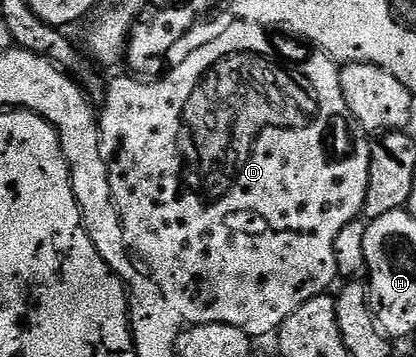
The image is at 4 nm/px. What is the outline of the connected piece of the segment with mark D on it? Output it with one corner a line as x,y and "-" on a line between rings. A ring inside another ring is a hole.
240,19
234,20
234,22
234,25
227,26
218,37
213,37
210,41
203,42
198,49
191,50
166,77
161,77
158,81
145,81
149,79
142,79
137,75
128,75
129,77
115,78
110,85
108,82
103,93
105,106
99,109
99,128
101,131
101,154
107,163
107,175
111,179
113,202
117,204
117,210
125,228
125,242
129,252
143,266
144,272
148,273
155,284
161,288
161,294
165,296
167,307
171,307
171,311
175,311
182,322
188,323
190,326
230,325
231,327
239,327
239,331
246,333
250,339
258,339
257,337
265,337
268,333
270,335
276,334
280,330
281,324
292,313
299,311
299,307
303,307
303,303
328,294
333,281
338,280
337,268
335,267
335,239
338,237
339,231
343,231
343,227
347,227
347,223
356,221
362,216
365,207
365,196
367,195
367,179
369,178
369,151
368,148
363,147
363,141
361,145
362,134
359,132
353,118
349,115
347,99
343,99
341,70
338,62
334,61
323,50
310,47
292,36
274,35
264,25
254,25
252,21
242,21

